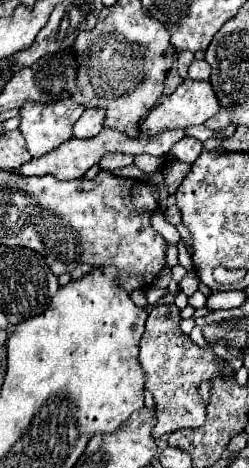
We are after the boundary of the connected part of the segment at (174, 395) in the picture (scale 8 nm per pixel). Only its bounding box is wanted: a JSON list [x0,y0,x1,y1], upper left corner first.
[140,303,222,439]

